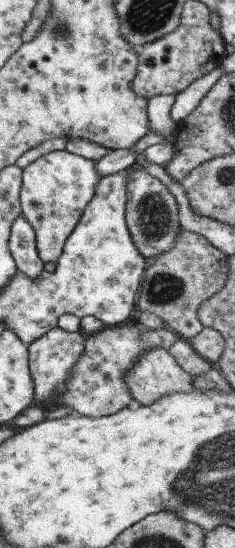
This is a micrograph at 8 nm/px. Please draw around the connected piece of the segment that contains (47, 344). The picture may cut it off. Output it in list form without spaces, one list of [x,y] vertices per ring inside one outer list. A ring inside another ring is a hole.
[[[57,326],[27,345],[28,368],[32,377],[34,396],[32,404],[42,405],[48,413],[58,411],[57,396],[70,367],[83,349],[84,335],[80,331],[69,333]]]

